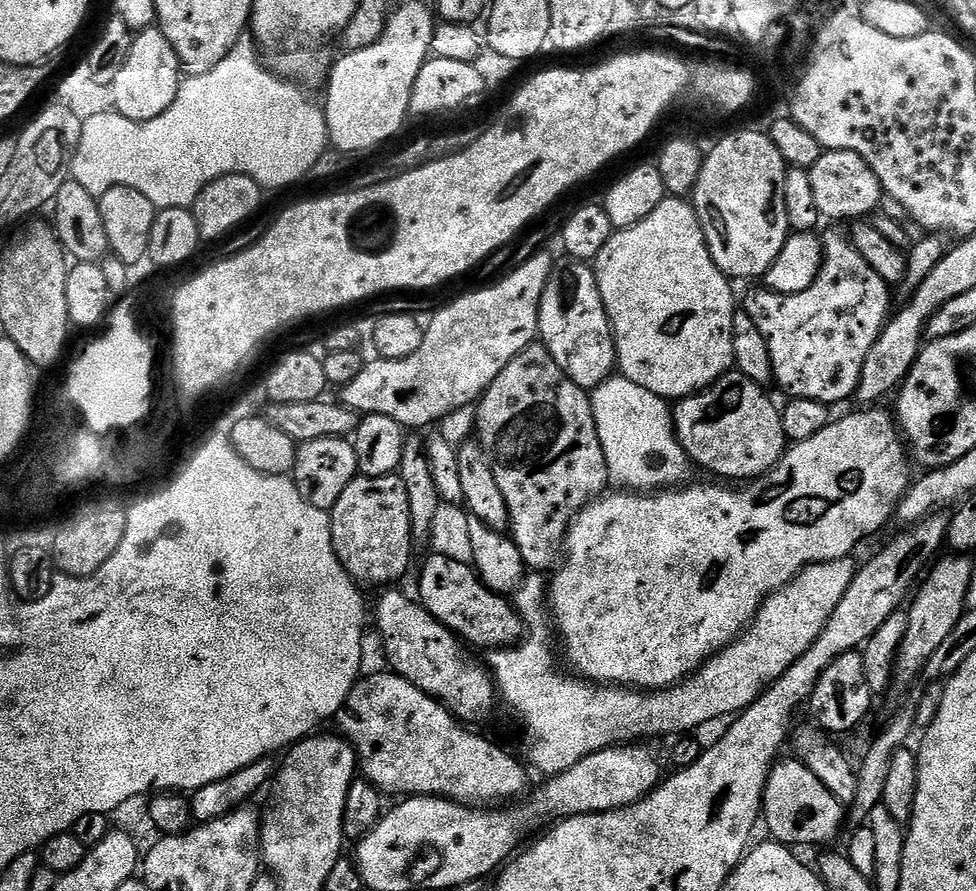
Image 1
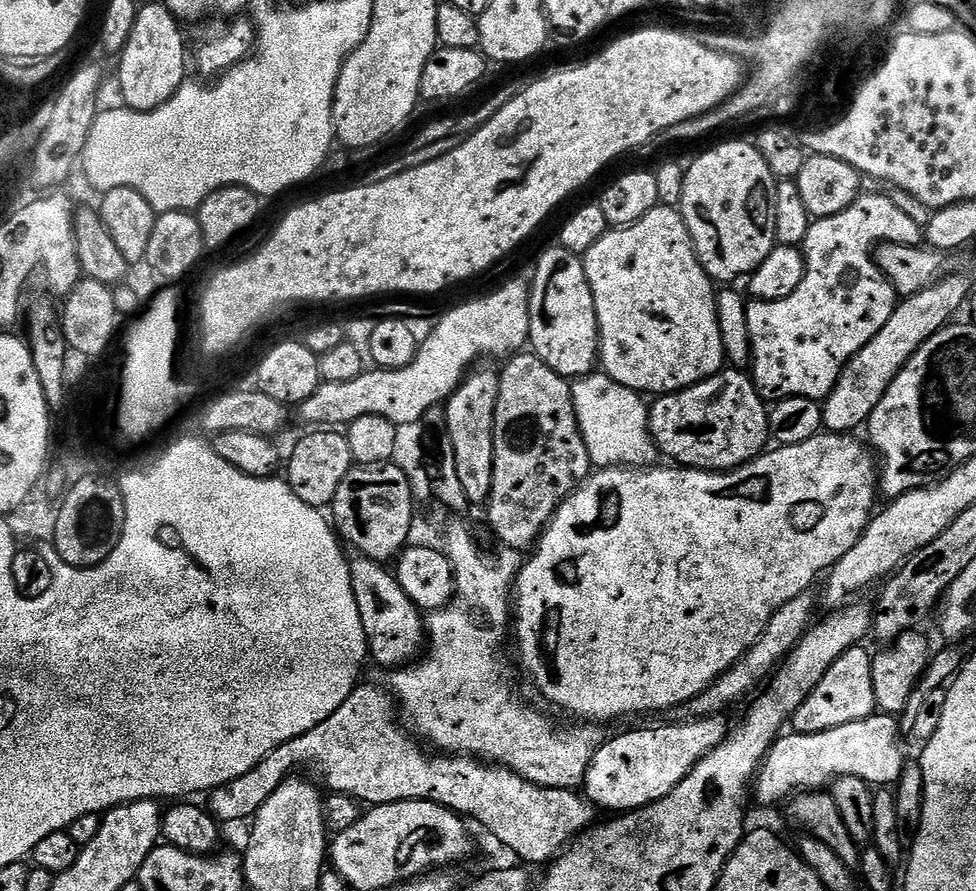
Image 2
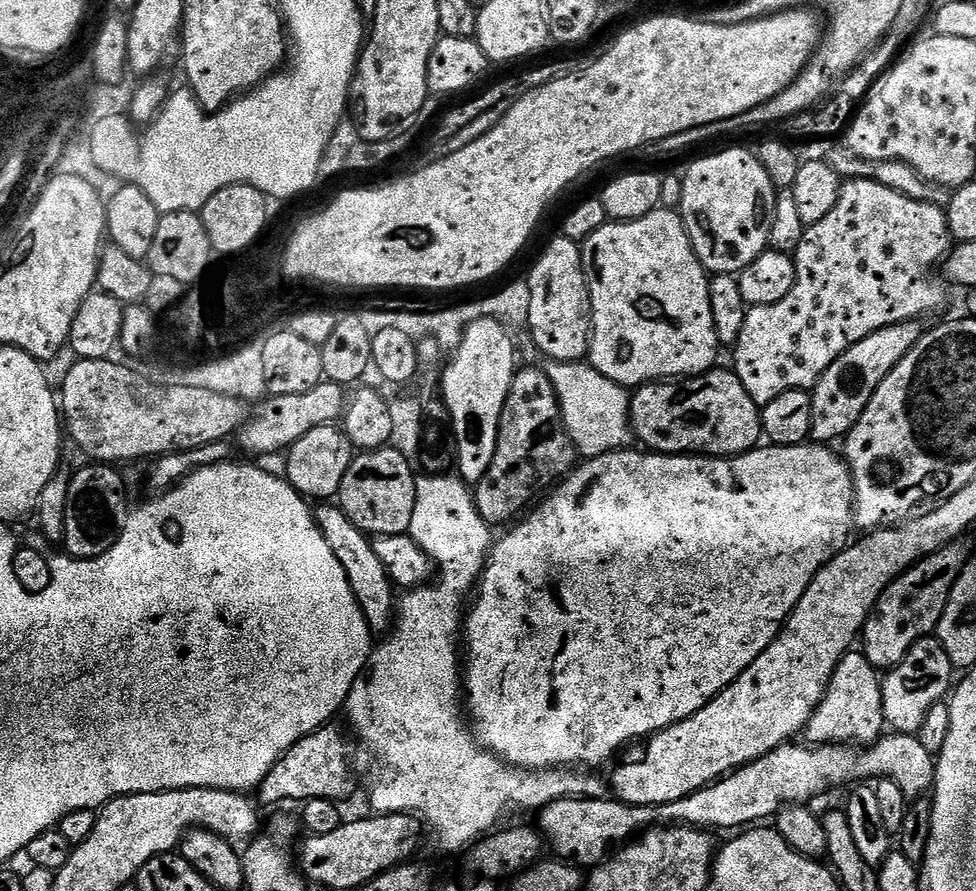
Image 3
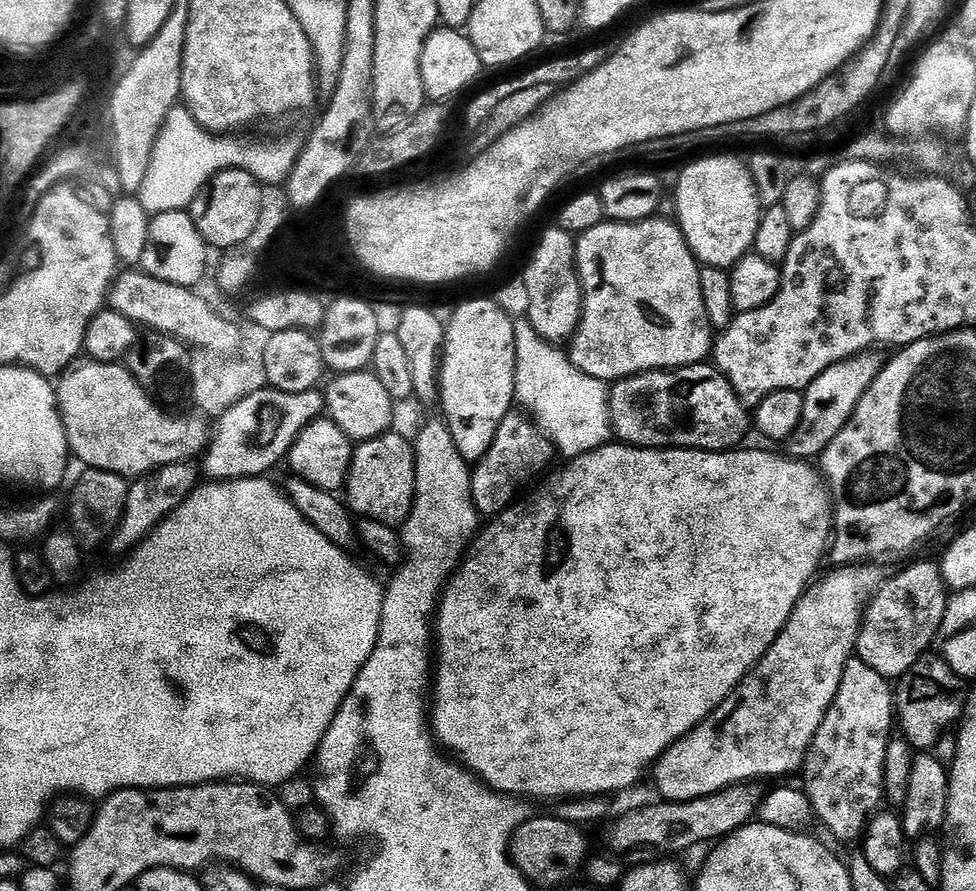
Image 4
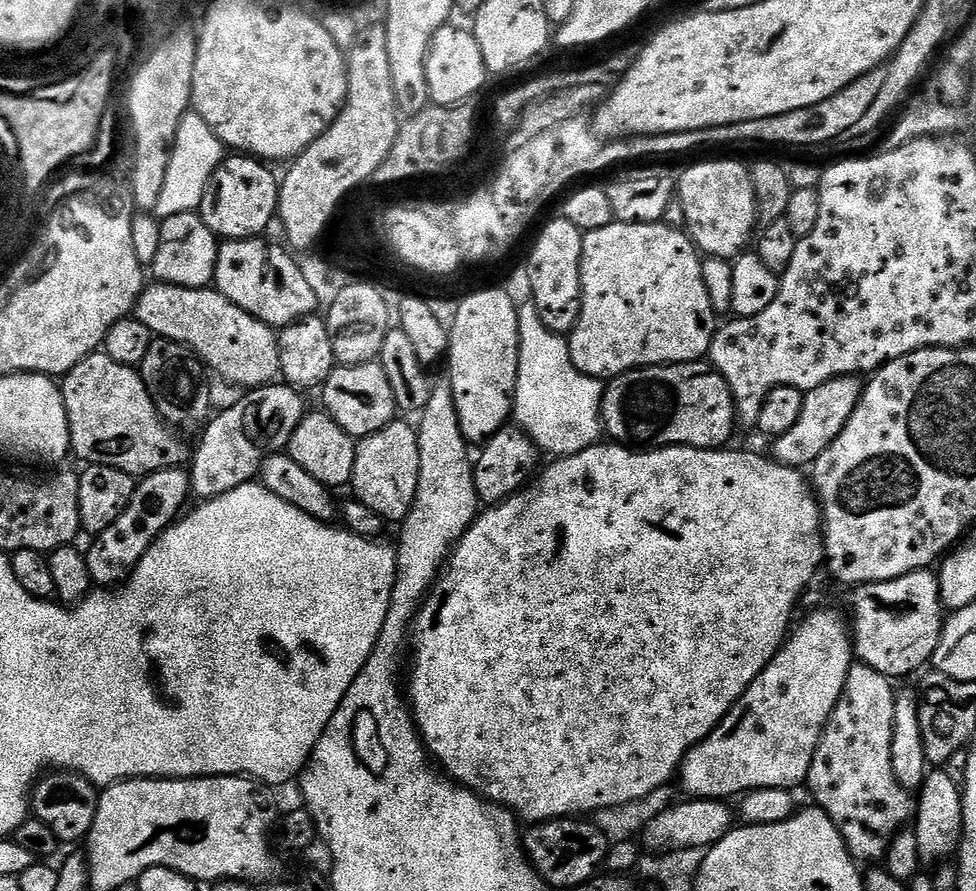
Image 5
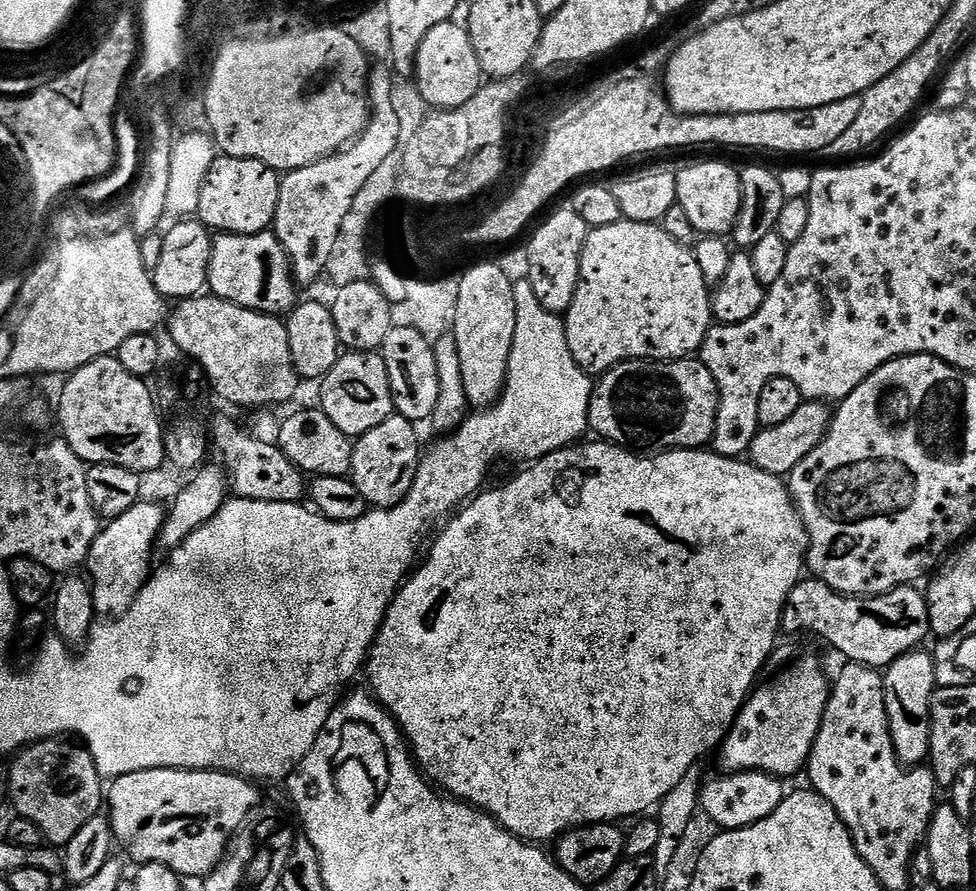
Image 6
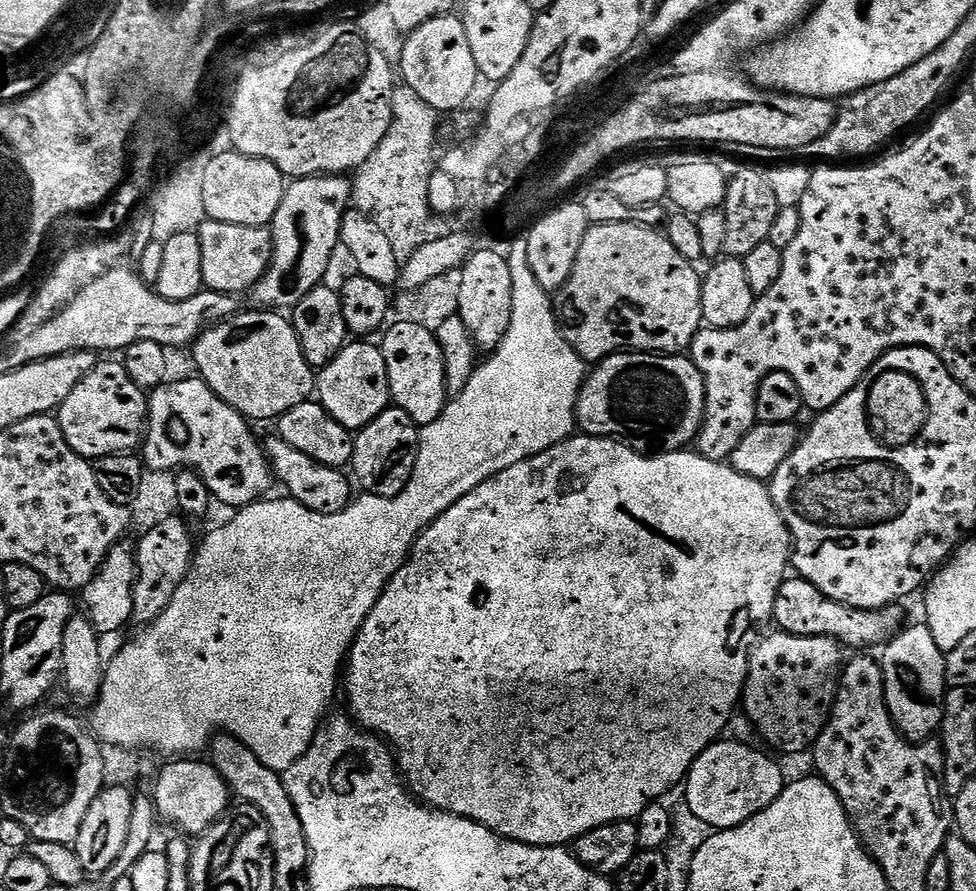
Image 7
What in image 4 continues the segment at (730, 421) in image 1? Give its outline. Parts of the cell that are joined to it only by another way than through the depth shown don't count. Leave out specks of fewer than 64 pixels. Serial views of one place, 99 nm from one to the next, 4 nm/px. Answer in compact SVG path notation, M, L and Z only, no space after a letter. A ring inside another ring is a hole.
M711 363L691 364L688 368L674 368L659 372L643 372L637 376L628 376L624 380L617 380L610 388L609 404L612 410L612 431L619 443L634 448L697 448L700 452L730 452L739 449L745 443L744 435L750 432L750 412L738 398L734 386L720 372L720 369Z

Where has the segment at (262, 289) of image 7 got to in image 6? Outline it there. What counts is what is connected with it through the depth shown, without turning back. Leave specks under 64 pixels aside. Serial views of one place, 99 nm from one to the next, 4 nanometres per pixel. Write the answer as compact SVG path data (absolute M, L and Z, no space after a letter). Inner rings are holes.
M373 67L369 71L366 89L369 121L364 131L347 148L281 177L272 230L287 251L292 263L293 280L301 287L312 283L319 274L321 276L328 265L334 243L337 242L342 218L346 218L349 213L353 199L379 166L393 159L401 145L398 114L390 103L395 83L393 71L389 67Z

